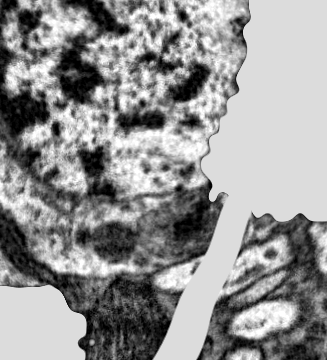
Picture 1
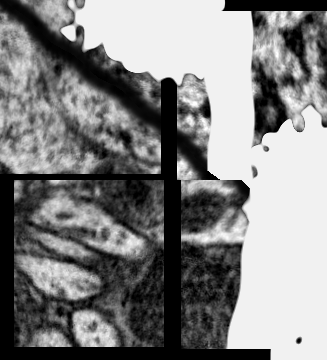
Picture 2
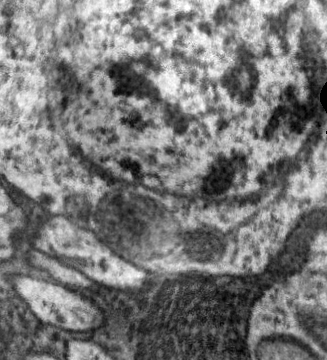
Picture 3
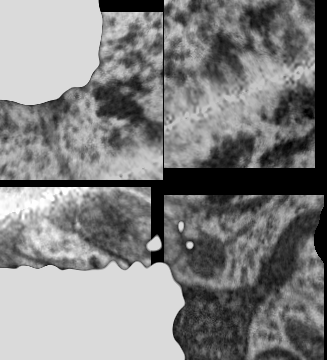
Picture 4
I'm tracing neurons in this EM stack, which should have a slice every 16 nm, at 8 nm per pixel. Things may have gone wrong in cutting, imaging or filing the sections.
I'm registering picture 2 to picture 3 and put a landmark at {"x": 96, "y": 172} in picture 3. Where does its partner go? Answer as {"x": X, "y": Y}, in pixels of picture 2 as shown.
{"x": 90, "y": 146}

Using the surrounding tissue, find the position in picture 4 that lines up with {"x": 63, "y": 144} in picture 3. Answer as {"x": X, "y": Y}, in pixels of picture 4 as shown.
{"x": 54, "y": 161}

